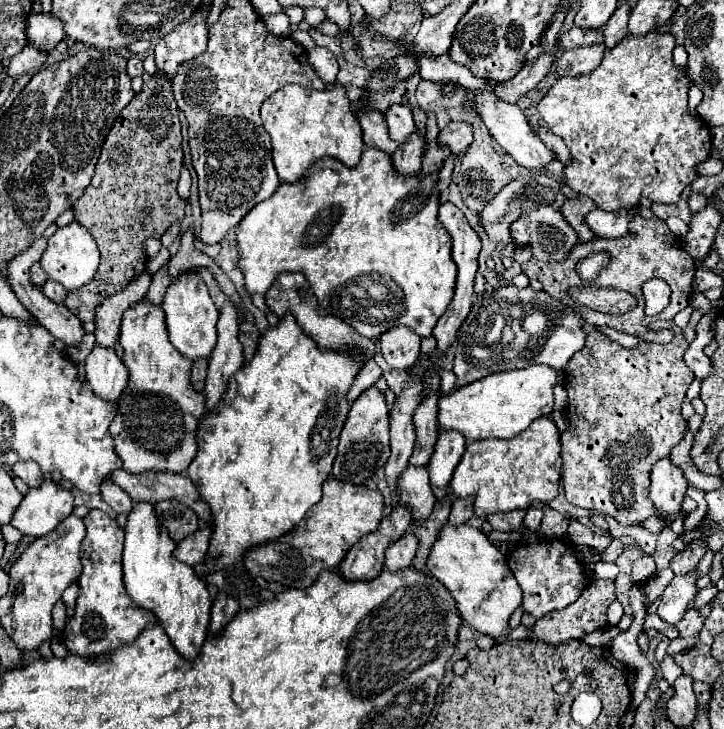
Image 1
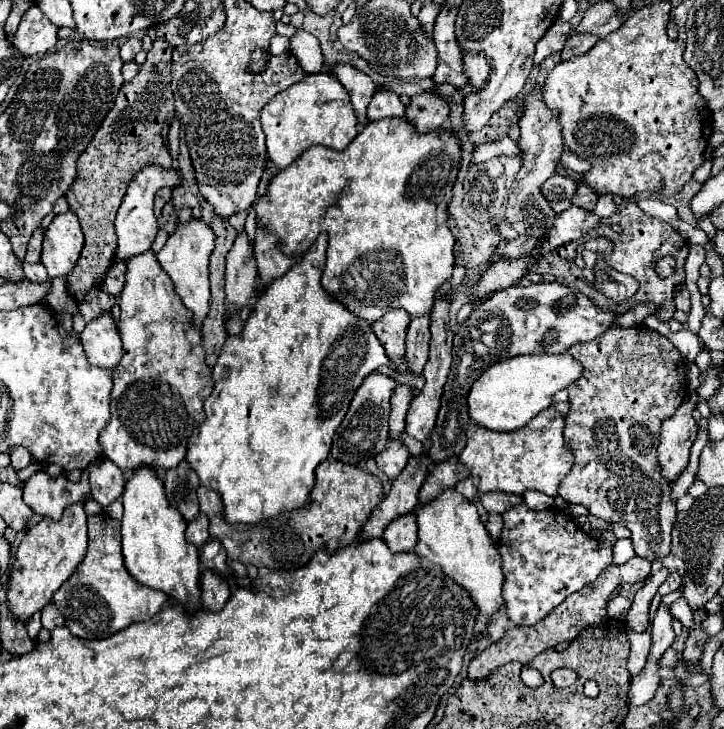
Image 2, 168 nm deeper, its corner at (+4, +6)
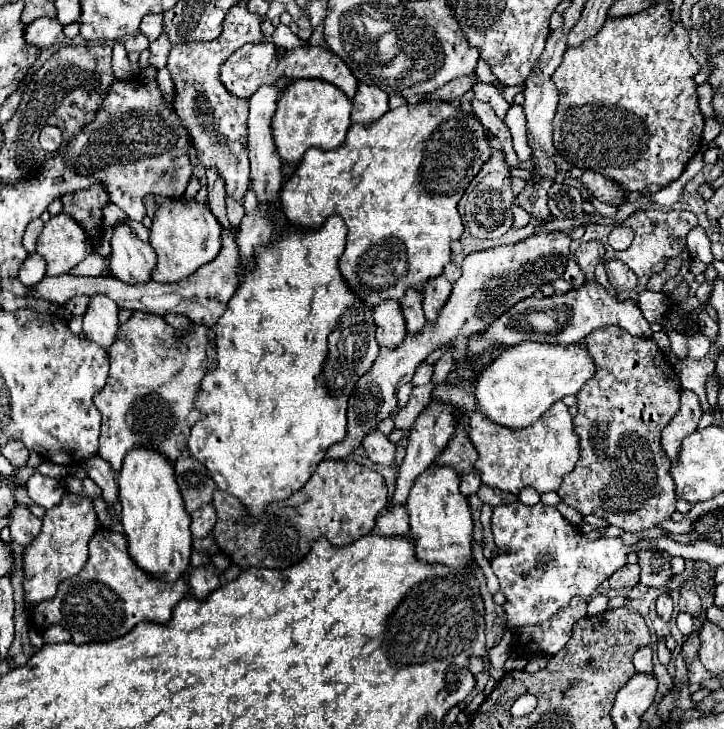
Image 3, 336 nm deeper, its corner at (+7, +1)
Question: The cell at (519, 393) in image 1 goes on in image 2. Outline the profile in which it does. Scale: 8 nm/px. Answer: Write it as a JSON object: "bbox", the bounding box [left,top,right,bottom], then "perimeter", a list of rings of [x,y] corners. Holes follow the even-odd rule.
{"bbox":[469,354,583,432],"perimeter":[[[521,354],[499,362],[483,372],[469,392],[471,422],[497,432],[523,428],[541,410],[551,406],[553,394],[581,378],[583,366],[569,354]]]}

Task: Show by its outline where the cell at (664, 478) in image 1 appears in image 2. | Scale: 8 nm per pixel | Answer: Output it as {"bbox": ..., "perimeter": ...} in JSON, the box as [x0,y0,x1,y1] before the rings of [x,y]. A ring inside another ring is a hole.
{"bbox":[659,392,697,482],"perimeter":[[[689,392],[679,410],[661,426],[659,466],[663,478],[669,482],[677,480],[677,476],[687,468],[689,462],[689,452],[697,436],[697,422],[691,416],[697,406],[695,402],[697,394]]]}

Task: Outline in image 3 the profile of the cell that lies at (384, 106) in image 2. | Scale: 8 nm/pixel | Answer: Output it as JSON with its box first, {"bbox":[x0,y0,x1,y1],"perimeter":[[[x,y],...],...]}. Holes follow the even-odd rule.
{"bbox":[352,85,388,123],"perimeter":[[[358,85],[358,93],[352,99],[352,123],[372,123],[380,119],[388,107],[388,95],[374,85]]]}

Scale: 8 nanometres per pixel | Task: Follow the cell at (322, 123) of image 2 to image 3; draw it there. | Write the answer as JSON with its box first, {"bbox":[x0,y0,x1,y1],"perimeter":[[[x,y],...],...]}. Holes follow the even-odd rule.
{"bbox":[272,79,352,165],"perimeter":[[[296,79],[290,87],[284,89],[276,103],[276,113],[272,117],[272,135],[274,145],[282,163],[298,165],[302,155],[310,147],[318,147],[324,151],[334,151],[342,147],[346,133],[352,125],[350,121],[352,101],[338,91],[338,87],[320,81],[320,79]]]}

